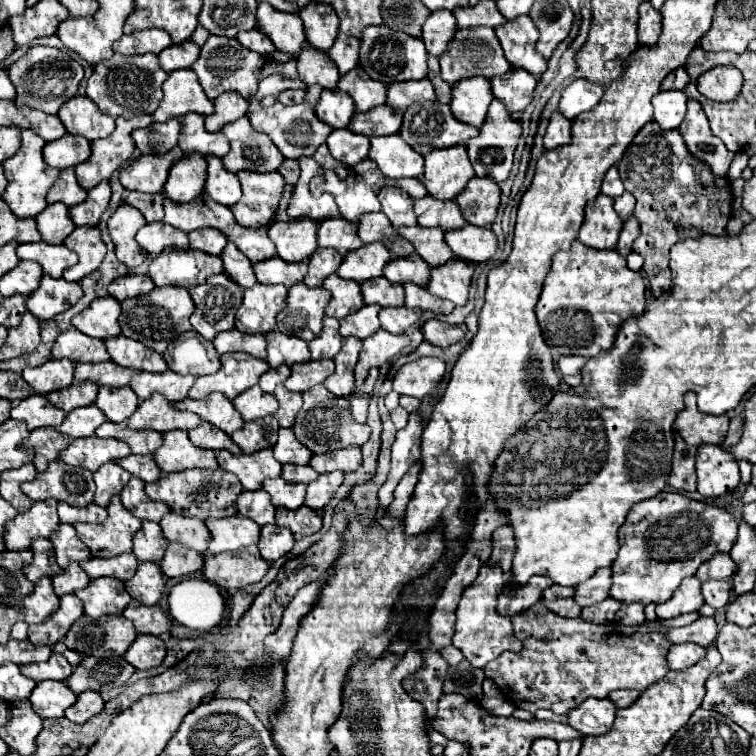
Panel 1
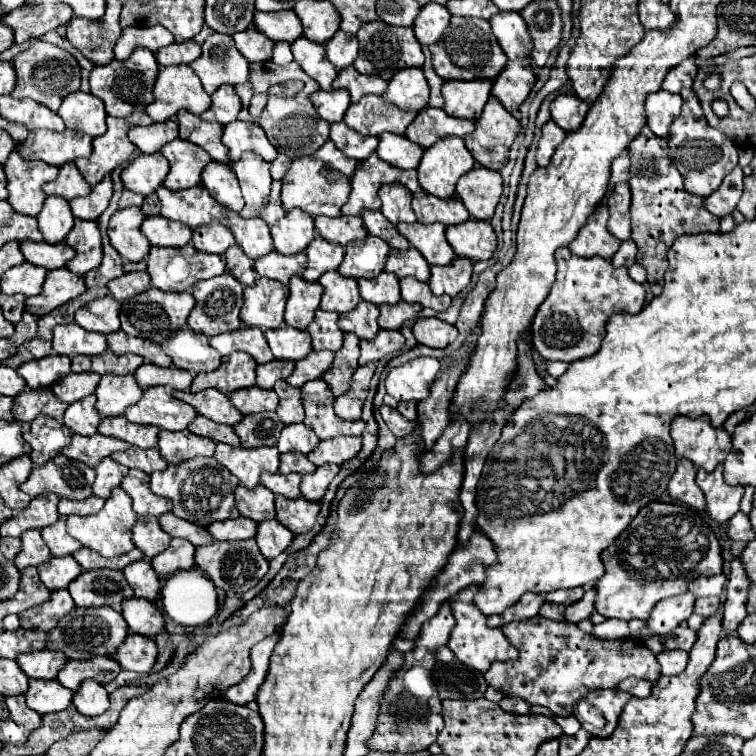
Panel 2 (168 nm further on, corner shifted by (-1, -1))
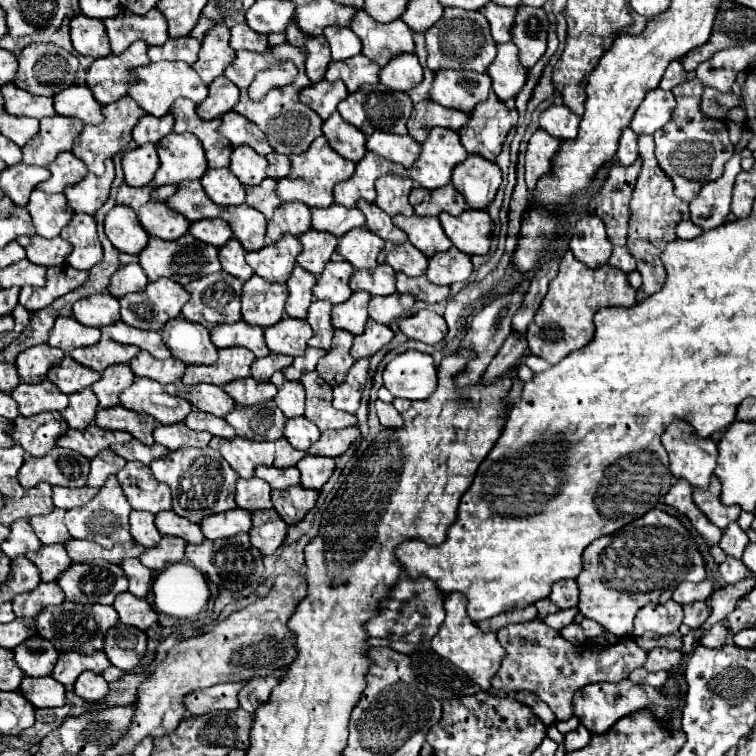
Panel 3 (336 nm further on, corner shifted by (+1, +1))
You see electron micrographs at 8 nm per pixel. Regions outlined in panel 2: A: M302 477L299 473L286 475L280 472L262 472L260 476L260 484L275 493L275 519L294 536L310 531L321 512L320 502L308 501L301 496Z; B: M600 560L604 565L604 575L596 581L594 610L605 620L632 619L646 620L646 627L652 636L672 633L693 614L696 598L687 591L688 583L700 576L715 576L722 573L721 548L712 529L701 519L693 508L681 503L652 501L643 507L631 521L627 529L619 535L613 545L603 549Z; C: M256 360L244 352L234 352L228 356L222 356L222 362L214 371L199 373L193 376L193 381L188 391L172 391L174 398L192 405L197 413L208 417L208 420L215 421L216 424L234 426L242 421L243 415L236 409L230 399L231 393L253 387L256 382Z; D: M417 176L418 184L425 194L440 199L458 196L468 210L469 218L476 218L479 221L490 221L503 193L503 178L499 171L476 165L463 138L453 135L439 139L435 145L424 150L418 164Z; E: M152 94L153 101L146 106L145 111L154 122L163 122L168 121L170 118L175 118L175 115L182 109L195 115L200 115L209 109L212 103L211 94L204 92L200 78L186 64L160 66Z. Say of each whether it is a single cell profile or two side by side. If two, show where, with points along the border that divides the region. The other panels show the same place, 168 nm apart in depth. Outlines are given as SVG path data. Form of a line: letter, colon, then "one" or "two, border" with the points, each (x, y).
A: two, border (275, 496), (281, 494), (292, 499), (301, 496)
B: two, border (686, 592), (660, 600), (651, 609), (646, 620)
C: two, border (189, 390), (197, 392), (204, 388), (213, 387), (228, 395)
D: two, border (476, 165), (455, 183), (455, 195)
E: one

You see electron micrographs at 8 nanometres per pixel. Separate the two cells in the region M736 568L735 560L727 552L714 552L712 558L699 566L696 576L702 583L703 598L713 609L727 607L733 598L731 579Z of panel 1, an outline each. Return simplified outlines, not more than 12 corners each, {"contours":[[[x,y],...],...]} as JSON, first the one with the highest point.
{"contours":[[[714,552],[699,566],[700,582],[732,579],[737,564],[727,552]],[[730,579],[703,581],[705,602],[715,610],[733,598]]]}

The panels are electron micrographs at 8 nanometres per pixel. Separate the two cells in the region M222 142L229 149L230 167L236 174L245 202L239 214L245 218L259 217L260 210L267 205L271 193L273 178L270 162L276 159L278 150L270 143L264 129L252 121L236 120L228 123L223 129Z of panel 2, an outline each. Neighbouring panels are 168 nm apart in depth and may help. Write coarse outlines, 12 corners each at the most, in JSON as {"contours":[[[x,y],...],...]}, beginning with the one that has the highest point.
{"contours":[[[236,120],[224,126],[222,142],[231,164],[242,153],[272,162],[278,150],[260,125]],[[242,153],[230,167],[245,202],[239,214],[259,217],[271,193],[270,162]]]}

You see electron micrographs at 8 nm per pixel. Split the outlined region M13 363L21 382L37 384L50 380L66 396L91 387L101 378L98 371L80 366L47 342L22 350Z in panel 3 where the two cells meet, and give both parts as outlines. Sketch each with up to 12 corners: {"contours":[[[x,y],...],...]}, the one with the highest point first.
{"contours":[[[46,342],[22,350],[13,363],[21,382],[47,380],[63,351]],[[69,356],[47,371],[66,396],[91,387],[98,371]]]}

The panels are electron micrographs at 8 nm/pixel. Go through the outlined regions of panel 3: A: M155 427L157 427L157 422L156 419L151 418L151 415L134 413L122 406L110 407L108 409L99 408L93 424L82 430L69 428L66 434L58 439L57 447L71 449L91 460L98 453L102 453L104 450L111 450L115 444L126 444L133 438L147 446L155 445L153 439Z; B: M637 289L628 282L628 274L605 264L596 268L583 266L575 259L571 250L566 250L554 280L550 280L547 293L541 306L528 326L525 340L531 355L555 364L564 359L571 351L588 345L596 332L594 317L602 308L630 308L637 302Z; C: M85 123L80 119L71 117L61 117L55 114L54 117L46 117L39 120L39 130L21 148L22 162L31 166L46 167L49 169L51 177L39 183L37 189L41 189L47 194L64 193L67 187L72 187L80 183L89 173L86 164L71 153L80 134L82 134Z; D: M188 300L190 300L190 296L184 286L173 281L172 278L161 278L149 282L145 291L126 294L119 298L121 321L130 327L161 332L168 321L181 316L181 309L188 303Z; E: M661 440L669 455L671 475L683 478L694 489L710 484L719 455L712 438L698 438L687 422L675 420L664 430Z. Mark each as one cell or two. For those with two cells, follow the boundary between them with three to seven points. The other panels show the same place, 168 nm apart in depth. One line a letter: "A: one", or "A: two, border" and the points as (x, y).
A: two, border (94, 422), (102, 428), (125, 430), (132, 438)
B: one
C: two, border (70, 152), (61, 152), (47, 168)
D: one
E: one

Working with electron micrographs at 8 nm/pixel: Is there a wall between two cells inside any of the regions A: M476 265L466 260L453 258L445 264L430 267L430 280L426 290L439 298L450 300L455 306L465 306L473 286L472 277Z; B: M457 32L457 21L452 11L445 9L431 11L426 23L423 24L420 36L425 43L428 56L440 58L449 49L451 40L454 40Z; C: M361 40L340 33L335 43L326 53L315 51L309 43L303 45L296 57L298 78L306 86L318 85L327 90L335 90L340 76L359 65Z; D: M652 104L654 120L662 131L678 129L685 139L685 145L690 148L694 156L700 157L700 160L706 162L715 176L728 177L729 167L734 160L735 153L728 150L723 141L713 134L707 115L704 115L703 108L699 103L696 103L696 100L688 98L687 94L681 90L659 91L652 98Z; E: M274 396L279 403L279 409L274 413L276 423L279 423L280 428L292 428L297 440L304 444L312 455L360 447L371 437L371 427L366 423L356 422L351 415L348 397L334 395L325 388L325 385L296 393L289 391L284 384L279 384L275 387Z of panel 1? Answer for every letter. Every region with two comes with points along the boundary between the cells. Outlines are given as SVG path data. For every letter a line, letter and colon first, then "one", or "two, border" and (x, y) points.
A: one
B: one
C: two, border (326, 52), (326, 55), (335, 65), (340, 75)
D: two, border (690, 99), (686, 104), (686, 111), (678, 128)
E: two, border (302, 393), (301, 404), (293, 420), (292, 427)

